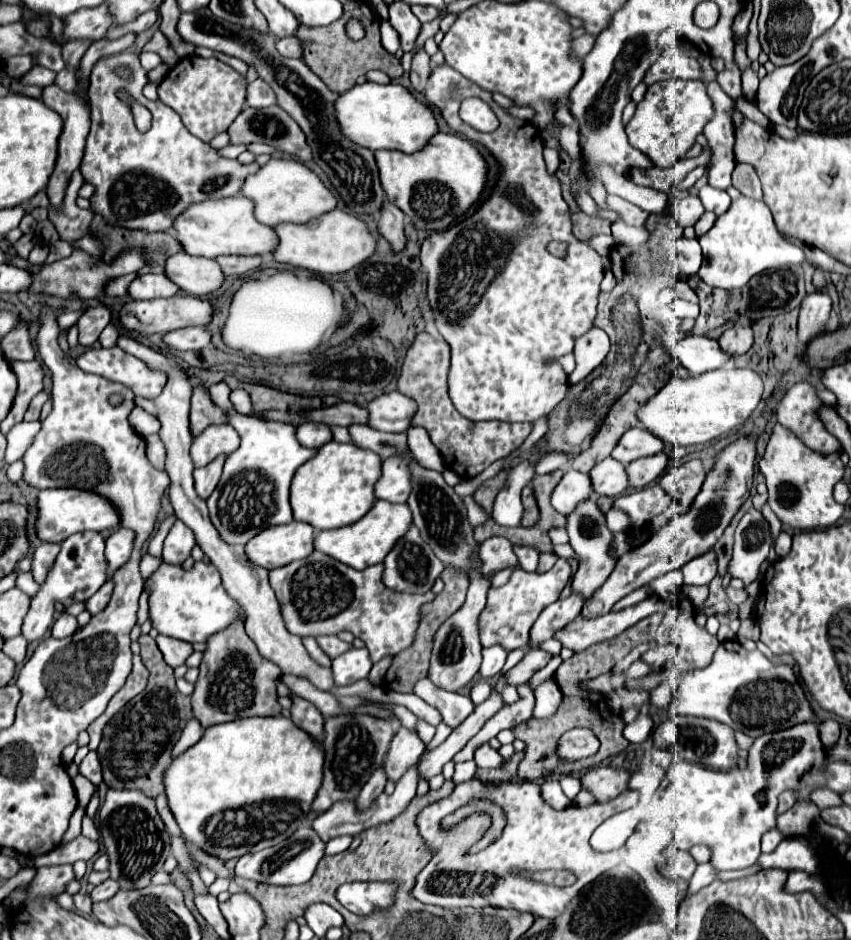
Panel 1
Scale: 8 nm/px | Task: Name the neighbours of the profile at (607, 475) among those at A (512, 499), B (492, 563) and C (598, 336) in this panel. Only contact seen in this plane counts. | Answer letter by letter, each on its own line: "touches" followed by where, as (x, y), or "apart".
A: apart
B: apart
C: apart

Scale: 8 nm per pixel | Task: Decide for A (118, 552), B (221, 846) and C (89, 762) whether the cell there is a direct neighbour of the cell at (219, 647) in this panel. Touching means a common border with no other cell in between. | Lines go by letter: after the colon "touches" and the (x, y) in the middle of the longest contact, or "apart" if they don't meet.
A: apart
B: touches (242, 718)
C: apart

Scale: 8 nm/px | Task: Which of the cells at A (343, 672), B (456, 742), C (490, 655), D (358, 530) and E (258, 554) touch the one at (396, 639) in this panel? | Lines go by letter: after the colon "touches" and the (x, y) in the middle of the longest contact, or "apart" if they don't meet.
A: touches (369, 654)
B: apart
C: apart
D: touches (344, 562)
E: touches (292, 560)

